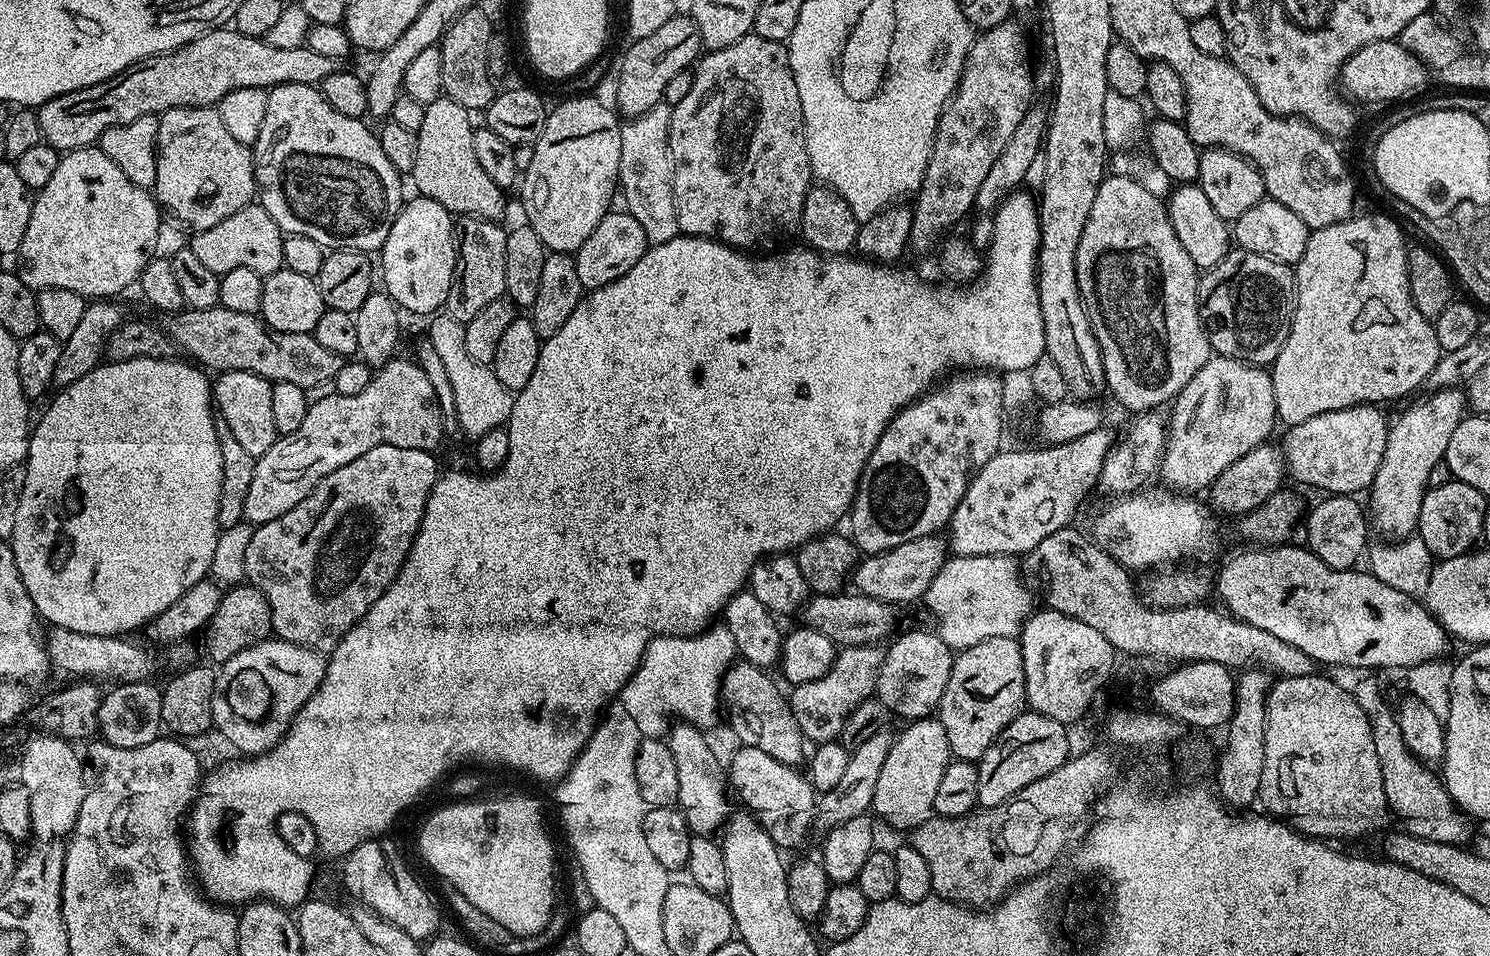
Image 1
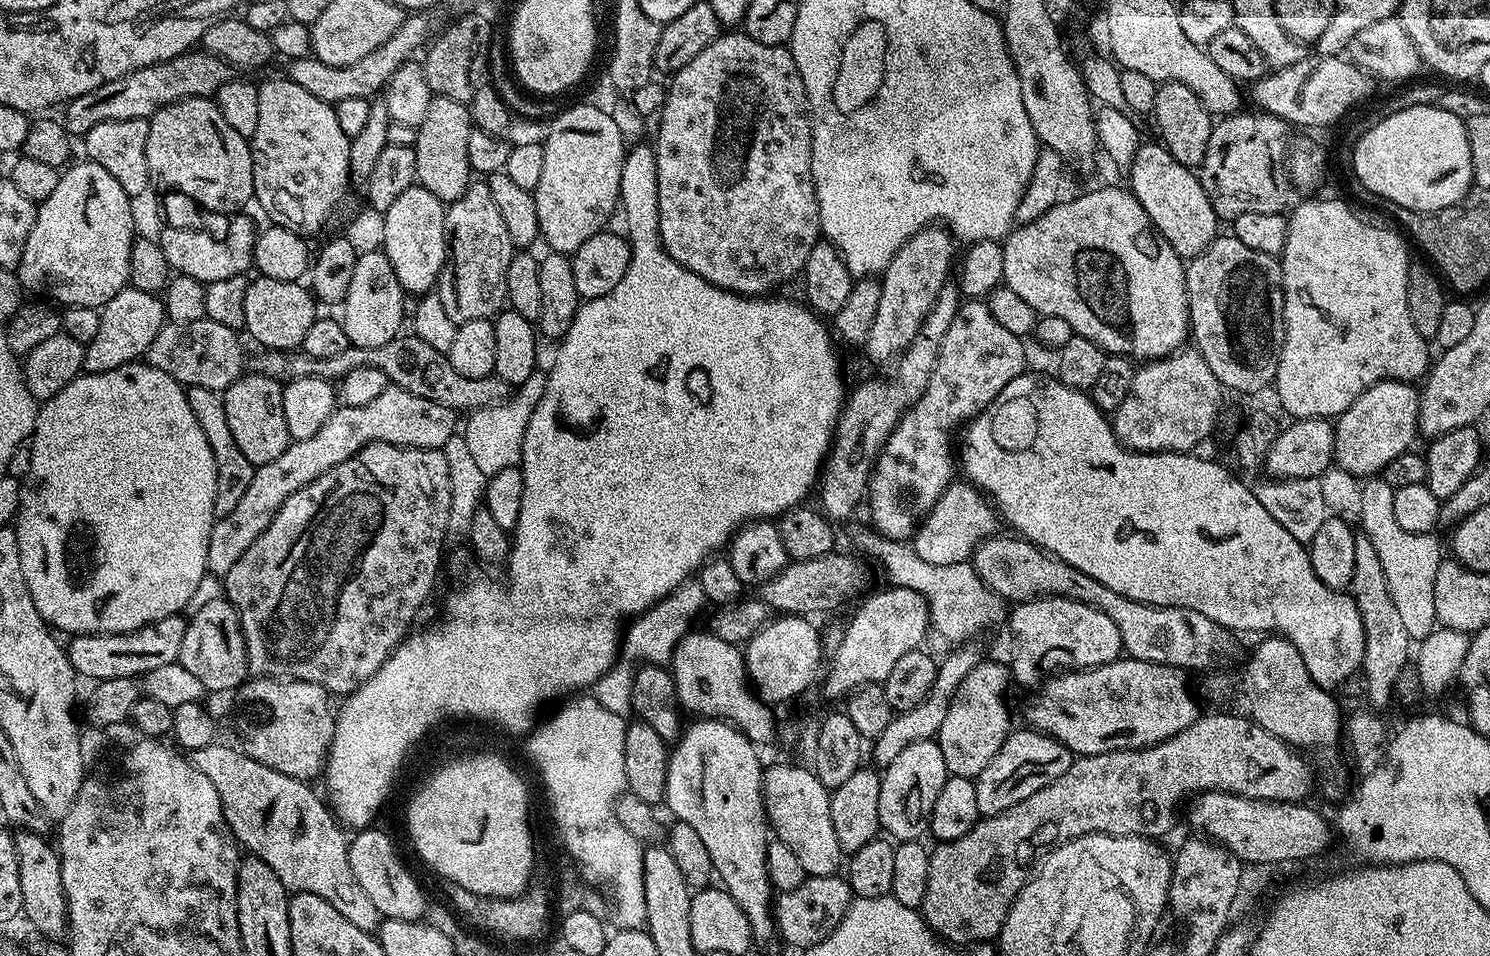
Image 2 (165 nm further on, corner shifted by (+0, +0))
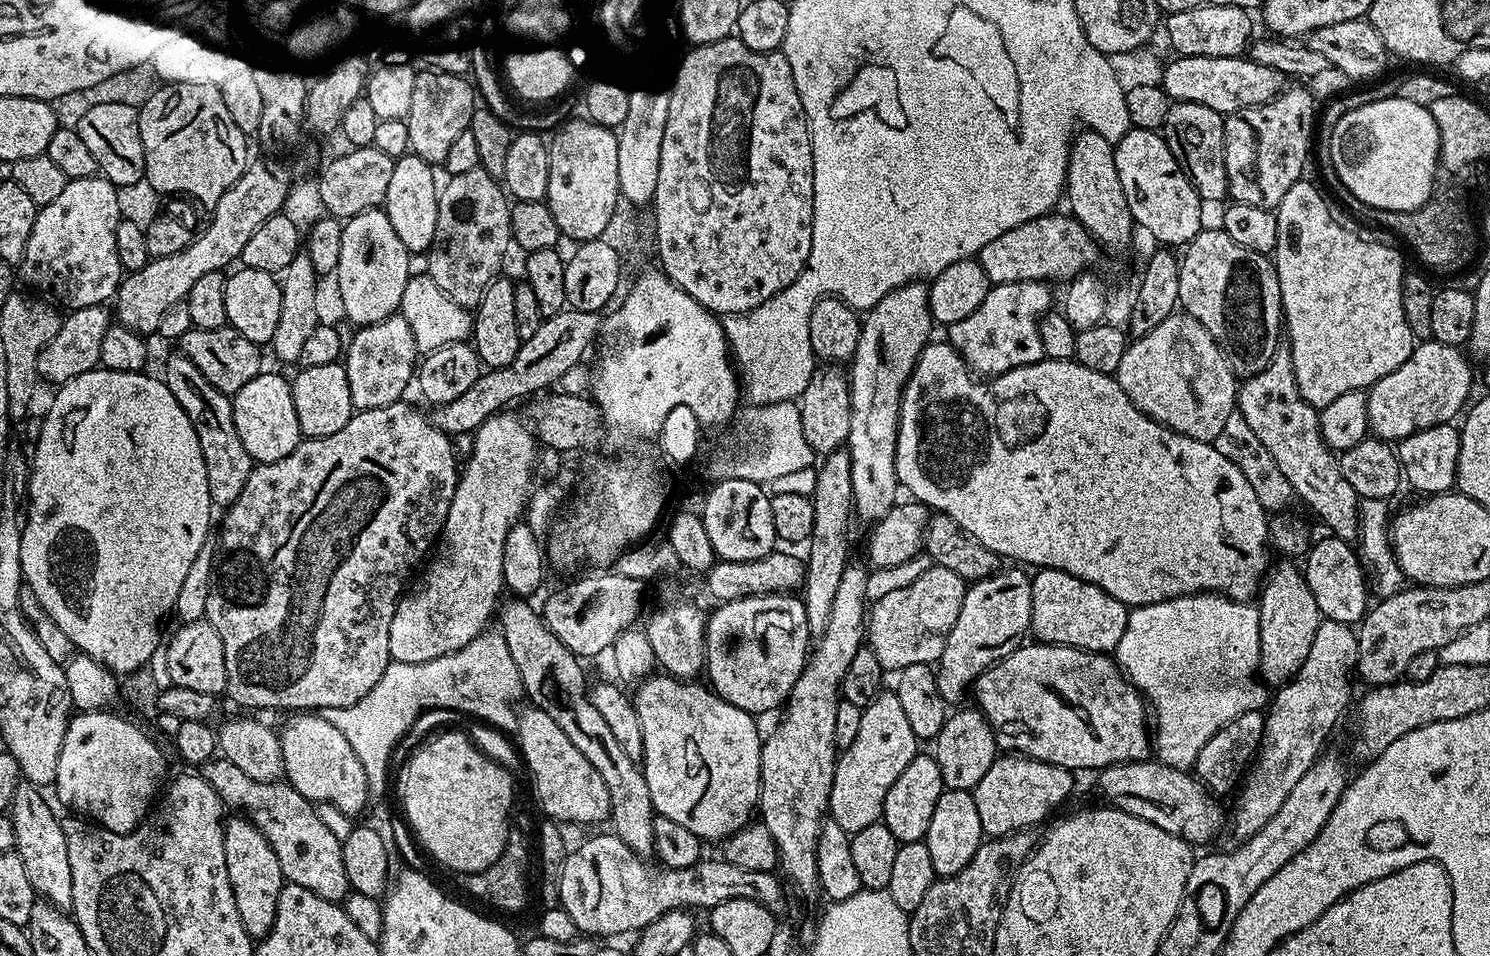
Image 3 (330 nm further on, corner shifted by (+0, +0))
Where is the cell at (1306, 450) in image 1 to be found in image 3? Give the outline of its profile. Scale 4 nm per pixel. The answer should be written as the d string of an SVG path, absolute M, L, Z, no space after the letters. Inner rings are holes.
M1433 339L1417 343L1410 358L1406 358L1398 370L1386 374L1386 378L1367 389L1371 435L1389 442L1399 442L1430 426L1453 423L1457 419L1455 416L1459 417L1465 411L1469 403L1468 395L1472 392L1469 357L1464 357L1460 352L1463 351L1457 345L1443 344Z

